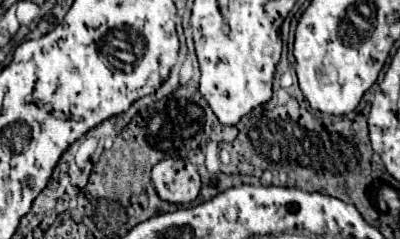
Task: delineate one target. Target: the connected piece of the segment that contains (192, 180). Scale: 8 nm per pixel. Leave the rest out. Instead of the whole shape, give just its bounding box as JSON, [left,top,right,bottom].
[152,159,202,205]

